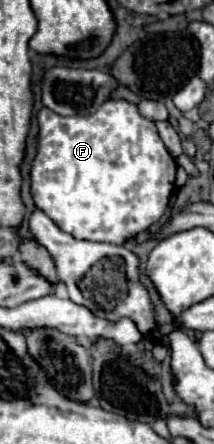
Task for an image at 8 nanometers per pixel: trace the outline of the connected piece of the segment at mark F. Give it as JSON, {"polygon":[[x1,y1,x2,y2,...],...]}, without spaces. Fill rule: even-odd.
{"polygon":[[109,99,97,113,87,117,59,117,43,107,37,121,39,151,31,169,31,193,35,205,51,217,61,231,67,231,77,239,125,245,127,239,147,231,163,217,175,187,177,163,165,149,155,123,145,119,137,105,123,99]]}

